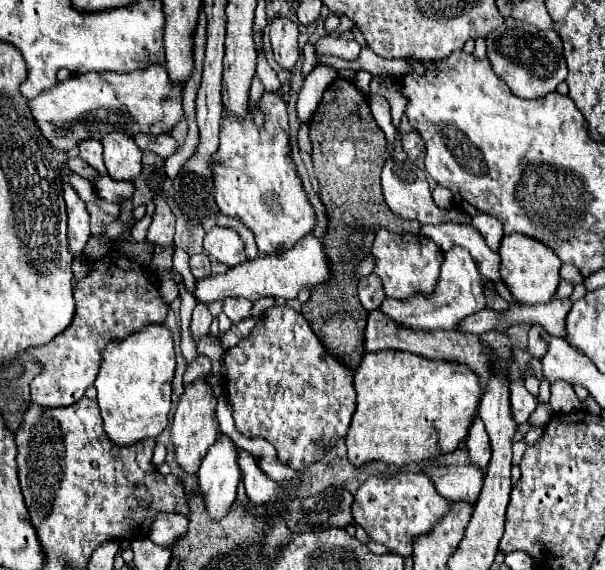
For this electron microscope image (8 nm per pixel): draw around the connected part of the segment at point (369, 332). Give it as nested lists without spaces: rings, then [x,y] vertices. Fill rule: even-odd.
[[[375,309],[367,317],[367,327],[363,333],[363,345],[365,353],[375,353],[381,349],[399,349],[399,351],[413,351],[415,355],[423,355],[429,359],[445,359],[445,361],[461,361],[469,365],[481,379],[481,385],[485,389],[485,383],[489,379],[489,349],[485,349],[479,341],[479,335],[471,333],[449,333],[449,331],[421,331],[421,329],[409,329],[405,325],[397,325],[393,319],[389,319],[381,309]]]

